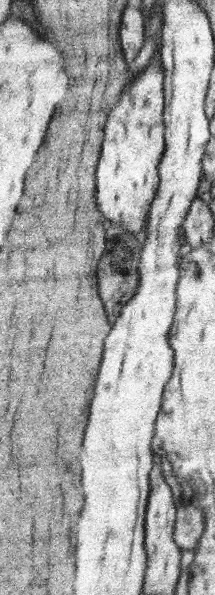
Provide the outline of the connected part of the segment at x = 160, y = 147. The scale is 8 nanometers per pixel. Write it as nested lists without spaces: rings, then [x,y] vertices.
[[[161,59],[150,60],[148,66],[134,81],[129,81],[120,93],[118,103],[114,105],[104,127],[105,135],[101,142],[101,153],[95,170],[96,202],[104,218],[111,224],[121,224],[126,233],[140,233],[159,187],[159,162],[165,149],[165,122],[163,67]]]

